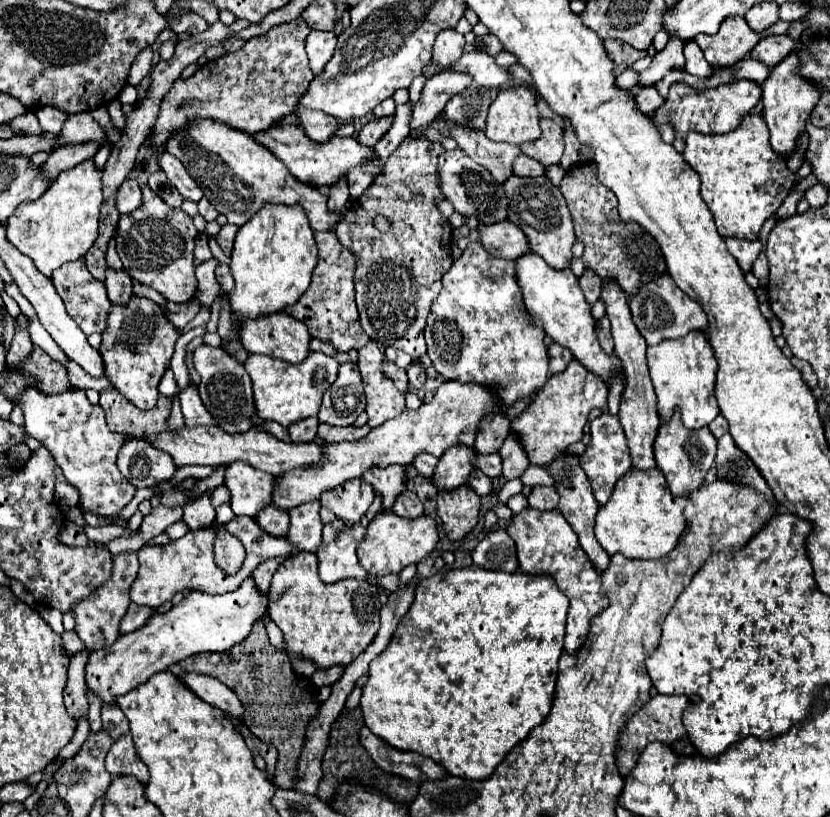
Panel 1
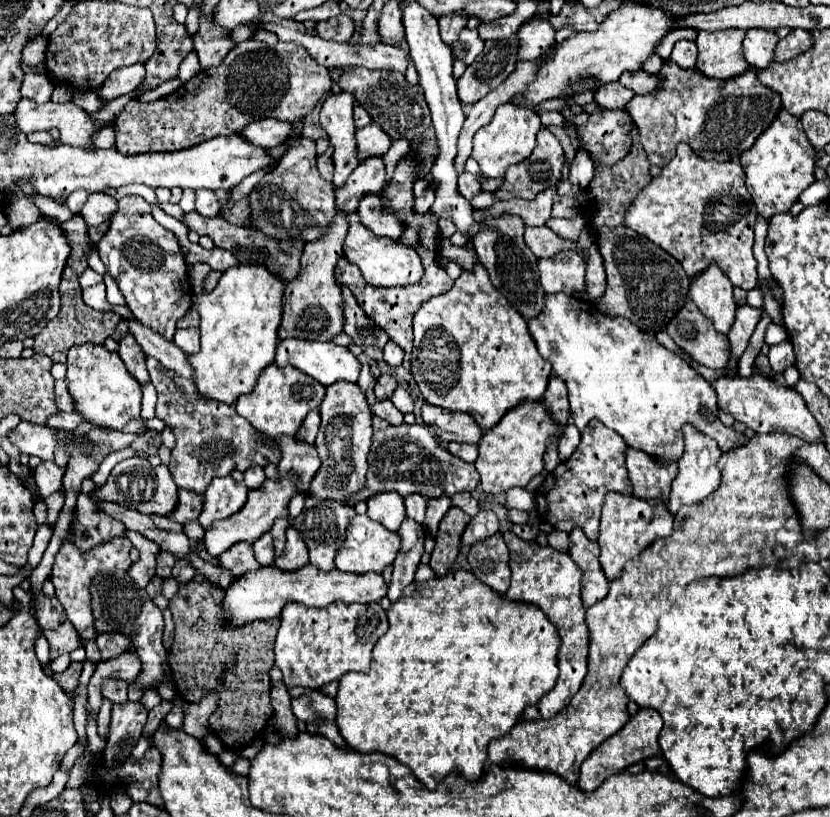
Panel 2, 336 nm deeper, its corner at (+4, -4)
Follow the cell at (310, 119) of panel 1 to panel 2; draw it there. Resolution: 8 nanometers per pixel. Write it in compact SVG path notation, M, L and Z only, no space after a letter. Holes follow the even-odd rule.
M263 119L263 121L253 121L247 125L243 135L249 141L255 141L255 145L263 145L265 149L277 147L287 141L287 137L295 131L293 123L285 121L275 121L275 119Z

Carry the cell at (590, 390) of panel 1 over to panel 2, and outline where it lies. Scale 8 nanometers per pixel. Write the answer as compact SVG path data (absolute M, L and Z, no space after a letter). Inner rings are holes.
M521 401L503 415L503 421L483 433L475 467L481 475L481 487L487 493L503 493L511 487L525 487L543 471L543 455L553 437L563 437L563 425L553 419L543 401Z

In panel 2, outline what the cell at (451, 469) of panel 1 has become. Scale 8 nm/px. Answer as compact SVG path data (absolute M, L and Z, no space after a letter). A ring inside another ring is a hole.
M419 493L407 495L405 497L405 509L407 509L407 517L411 517L417 523L425 521L425 511L427 511L427 499Z

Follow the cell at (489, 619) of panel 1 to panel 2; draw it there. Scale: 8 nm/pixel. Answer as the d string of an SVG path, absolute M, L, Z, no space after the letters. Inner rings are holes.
M459 569L459 571L449 571L445 577L435 577L425 583L411 583L403 589L403 595L391 603L389 611L389 631L377 641L373 647L373 661L369 673L347 673L339 681L339 693L335 697L339 717L337 717L337 727L347 745L359 753L385 753L395 757L397 761L409 765L409 769L415 773L415 777L427 787L427 789L437 789L437 785L451 775L453 771L459 771L459 775L467 781L475 781L481 775L483 769L483 755L487 751L487 745L491 739L499 739L503 735L509 735L511 729L521 721L519 717L523 715L523 709L529 705L535 705L543 695L547 695L557 681L559 675L559 631L555 625L545 617L543 609L539 609L533 603L525 601L511 601L485 583L481 583L471 571Z

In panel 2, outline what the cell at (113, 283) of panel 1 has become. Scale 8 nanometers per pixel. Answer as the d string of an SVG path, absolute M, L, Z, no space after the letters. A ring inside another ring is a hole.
M125 333L119 341L119 357L123 359L123 363L127 365L127 369L135 375L135 379L145 385L149 381L149 373L145 367L145 353L141 349L141 345L135 341L135 337L131 333Z

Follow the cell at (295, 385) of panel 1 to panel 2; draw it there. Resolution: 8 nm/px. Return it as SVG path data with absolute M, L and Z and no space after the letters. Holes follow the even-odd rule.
M271 363L261 371L255 389L247 395L241 395L235 401L235 409L241 417L245 417L257 431L261 431L267 437L295 435L305 415L317 409L323 397L325 397L325 385L321 385L313 377L307 377L303 371L295 367L279 369L275 363Z

